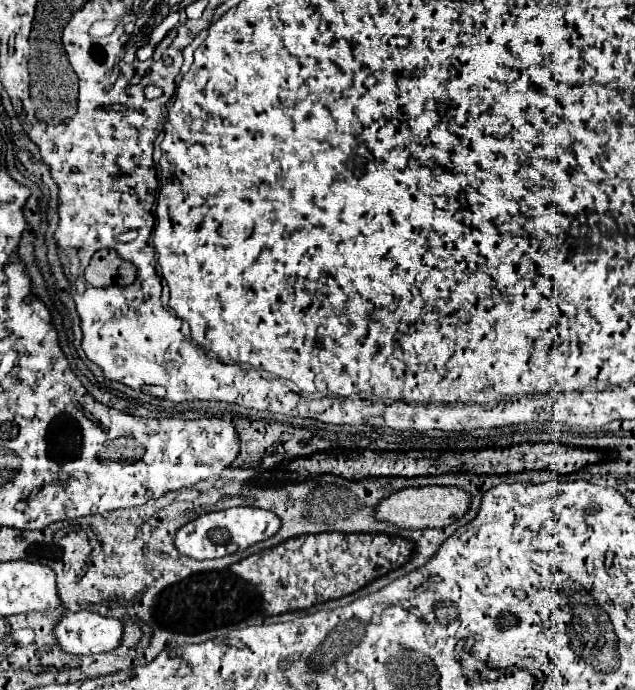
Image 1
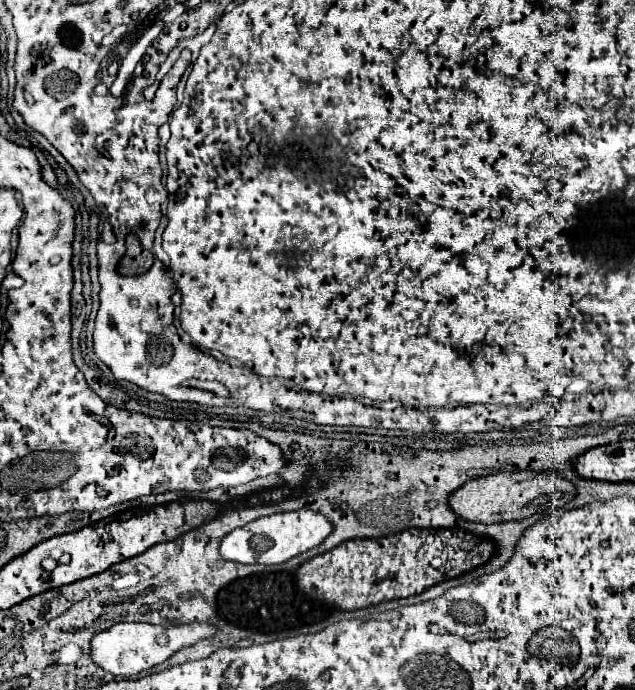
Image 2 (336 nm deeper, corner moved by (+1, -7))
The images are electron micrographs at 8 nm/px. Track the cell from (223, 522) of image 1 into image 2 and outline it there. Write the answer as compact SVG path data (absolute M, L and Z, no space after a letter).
M298 509L290 513L276 513L268 517L260 517L250 521L248 525L230 531L220 541L220 555L226 561L236 563L262 563L262 565L278 565L294 555L300 555L316 545L320 545L332 531L332 523L318 511L310 509Z

